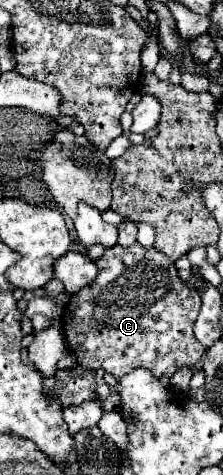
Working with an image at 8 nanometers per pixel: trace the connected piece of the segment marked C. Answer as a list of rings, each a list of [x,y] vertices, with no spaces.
[[[141,244],[133,246],[113,246],[103,252],[101,258],[95,260],[99,274],[93,280],[93,286],[83,286],[77,294],[69,296],[65,306],[65,338],[69,350],[75,354],[77,364],[87,368],[103,368],[105,372],[121,378],[129,370],[139,366],[149,368],[155,378],[173,376],[179,368],[195,368],[199,358],[205,354],[203,344],[193,334],[193,324],[197,320],[201,308],[201,294],[193,290],[185,280],[179,278],[179,272],[165,254],[159,250],[143,248]]]

